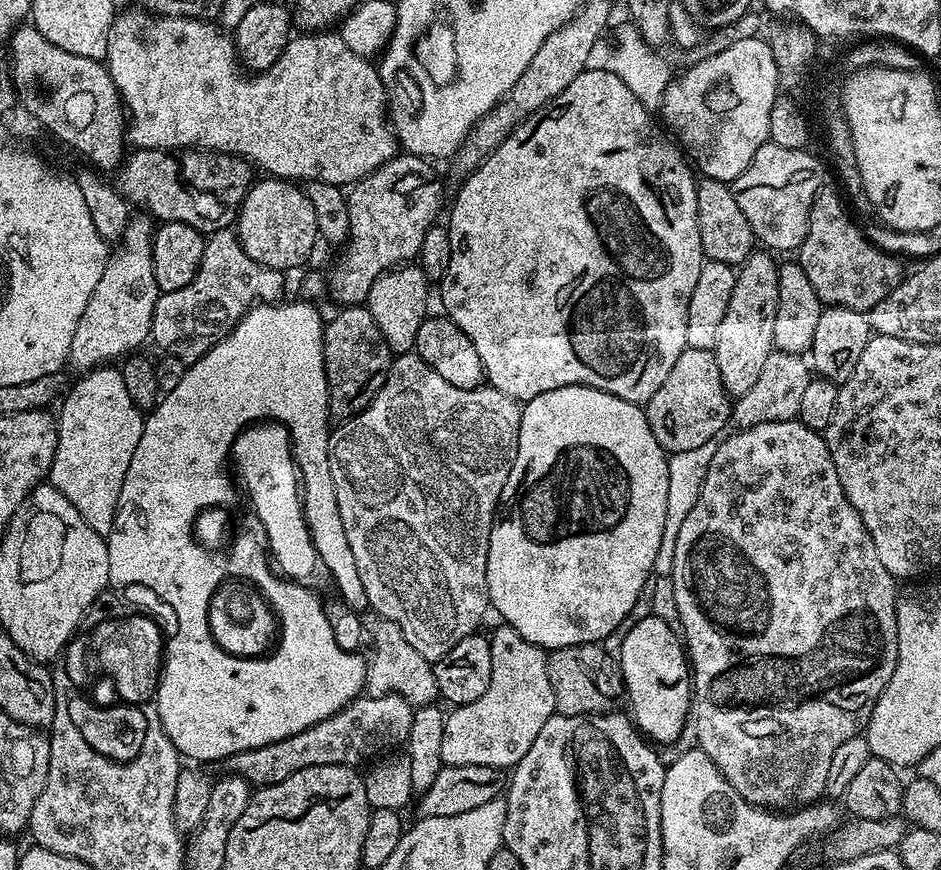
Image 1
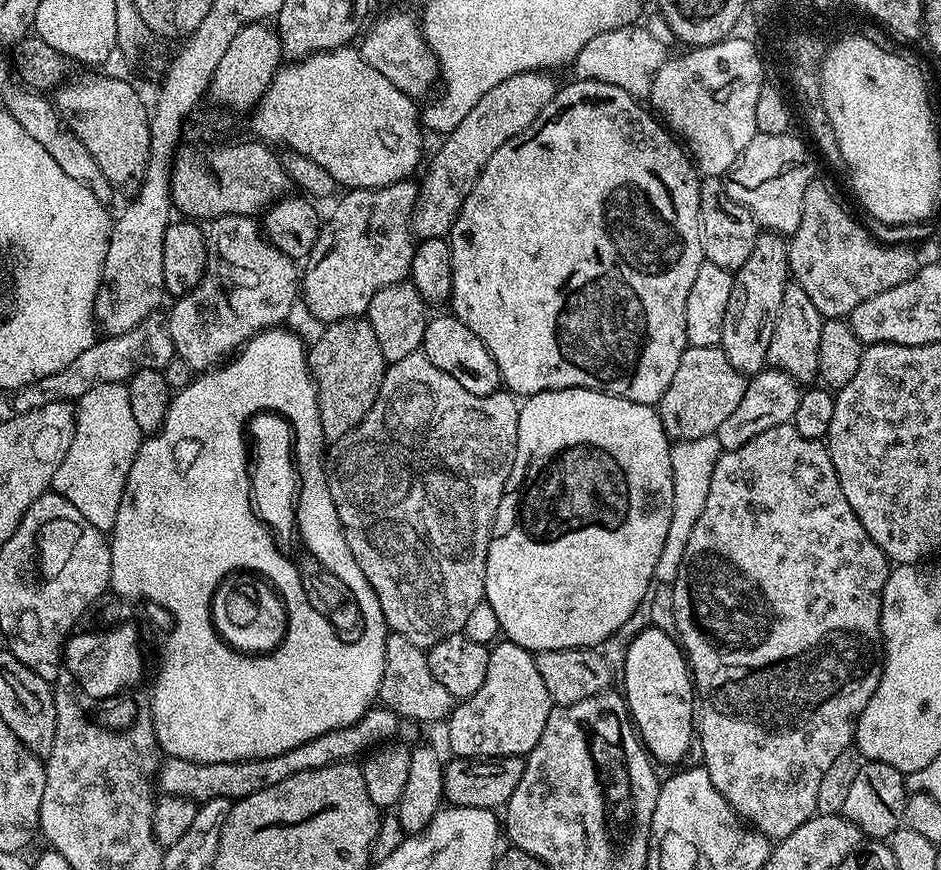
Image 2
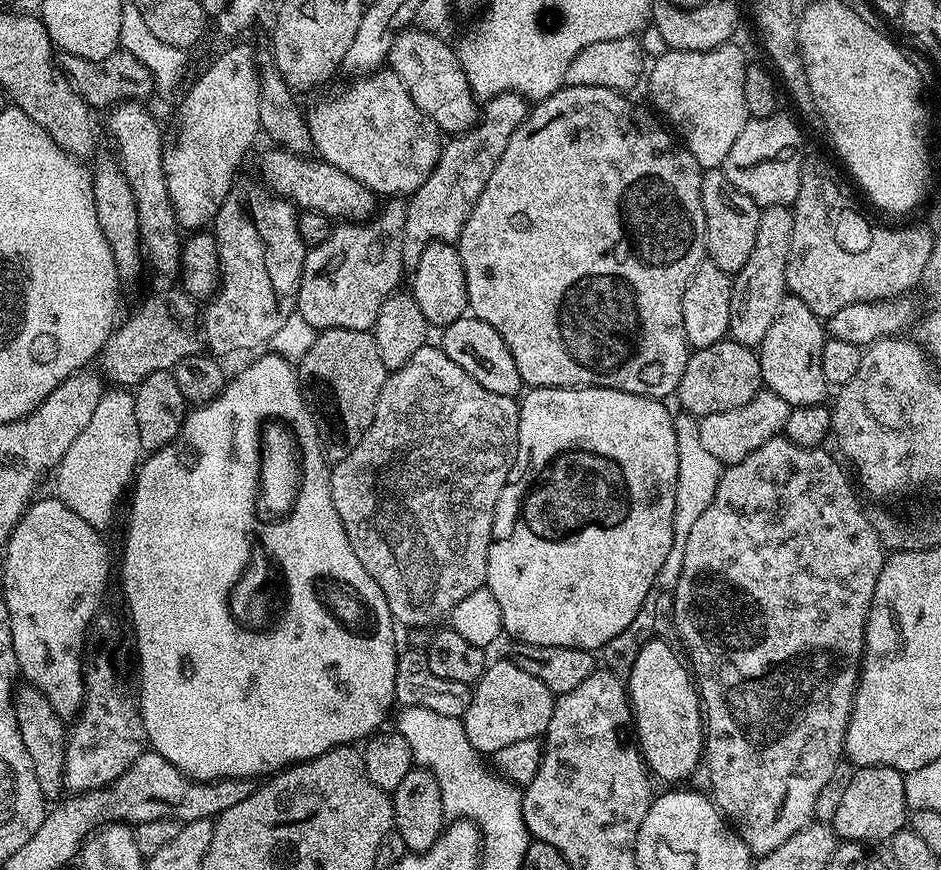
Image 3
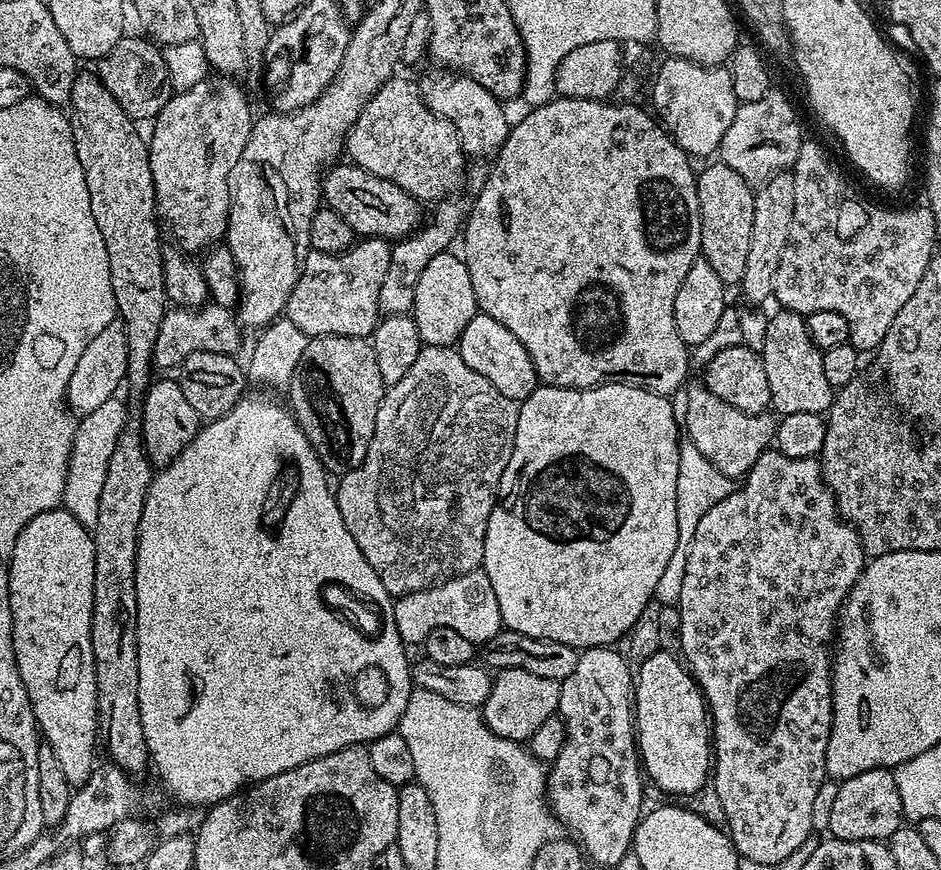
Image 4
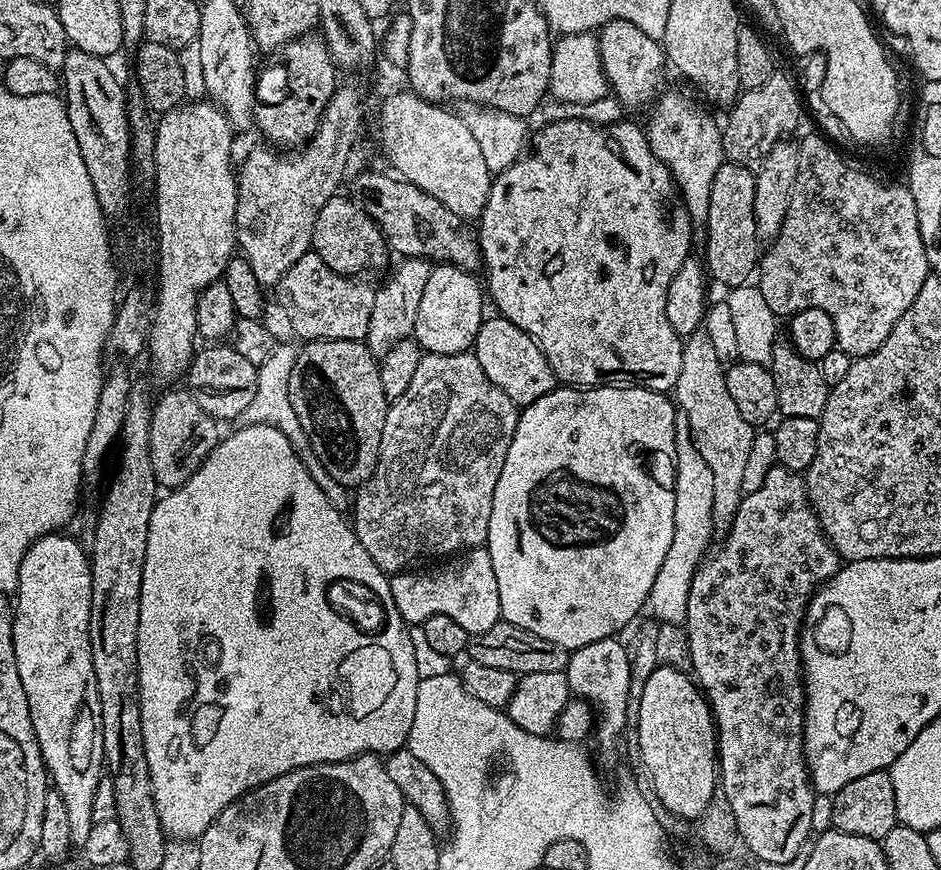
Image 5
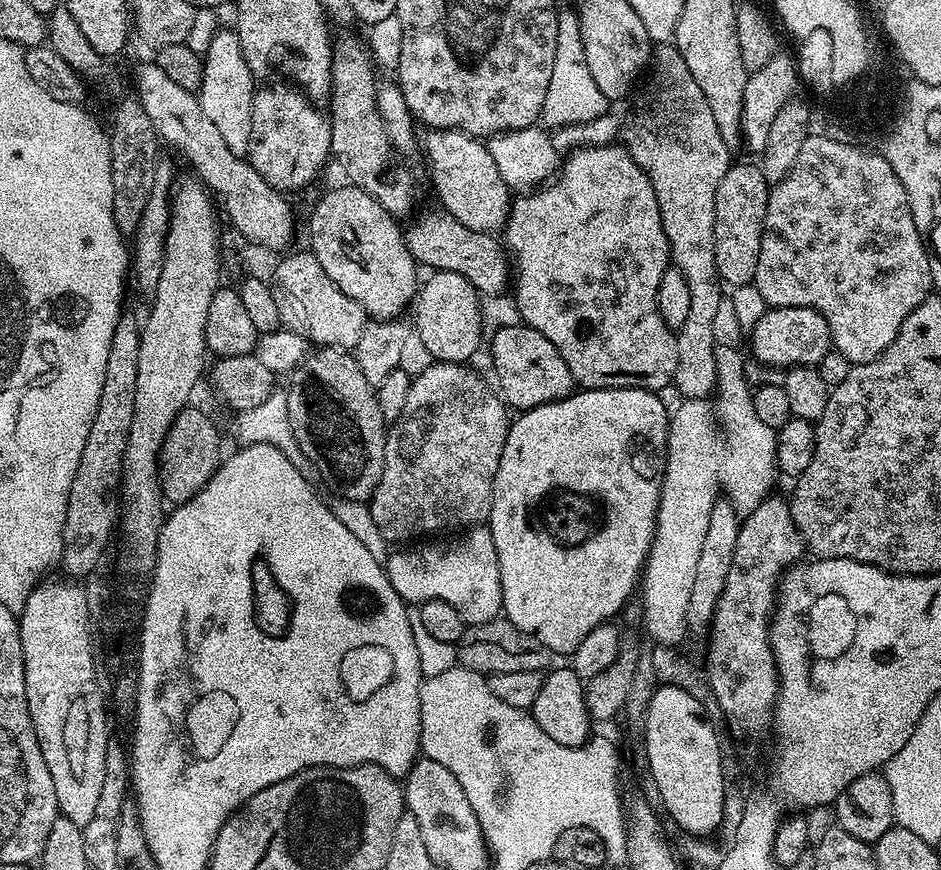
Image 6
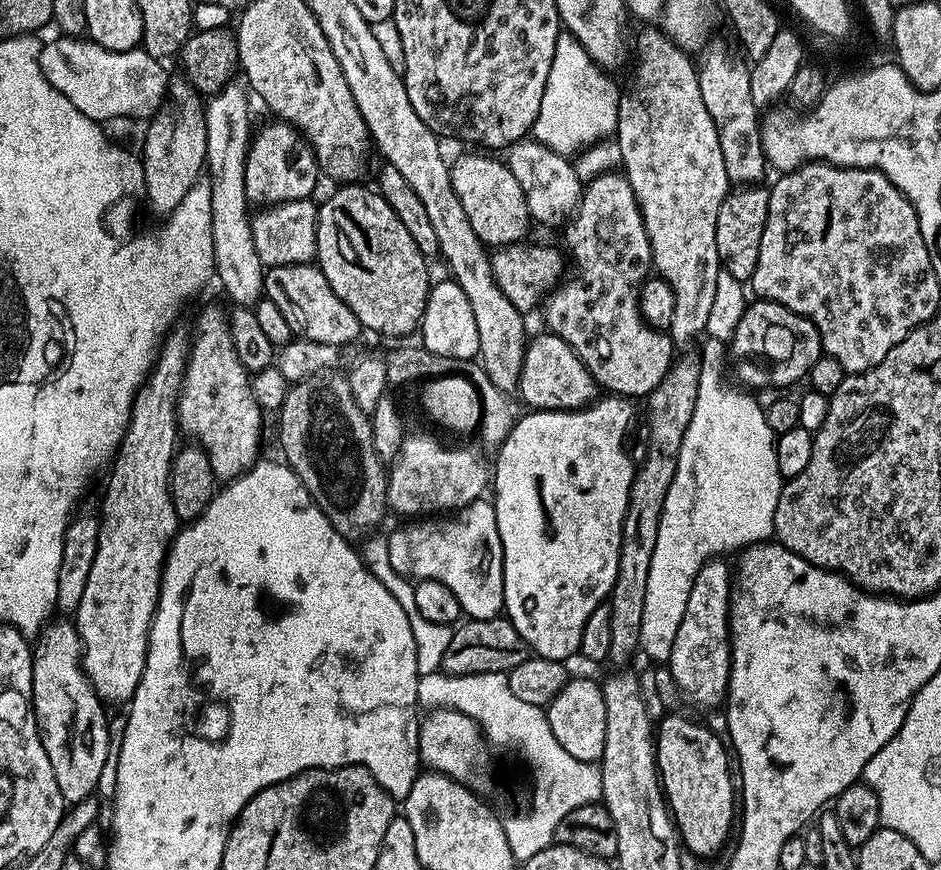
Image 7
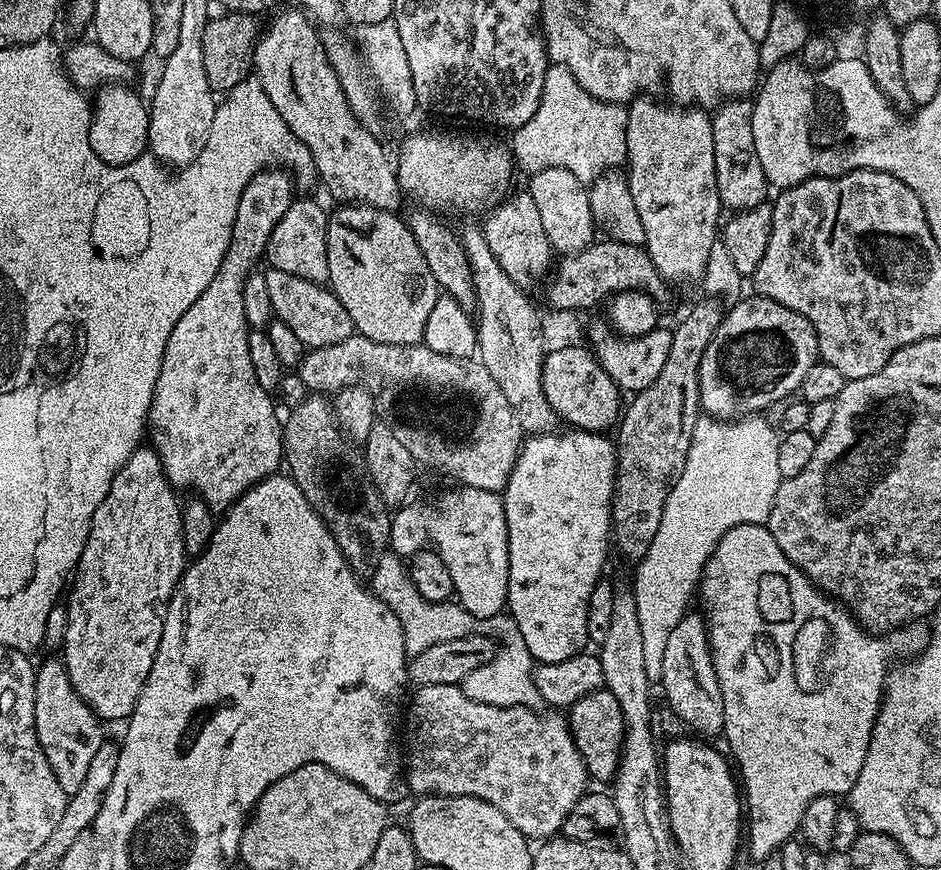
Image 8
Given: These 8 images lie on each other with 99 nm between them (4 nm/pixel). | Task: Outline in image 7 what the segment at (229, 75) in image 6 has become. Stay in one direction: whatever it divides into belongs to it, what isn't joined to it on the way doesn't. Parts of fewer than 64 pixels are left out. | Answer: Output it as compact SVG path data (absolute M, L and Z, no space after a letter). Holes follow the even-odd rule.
M229 82L221 92L207 101L204 110L206 138L208 139L208 159L206 172L210 177L212 197L210 198L210 218L214 238L215 279L220 279L224 292L233 305L252 308L264 296L264 273L262 258L254 246L252 216L246 198L246 158L248 145L254 137L252 112L248 109L248 96L243 83Z

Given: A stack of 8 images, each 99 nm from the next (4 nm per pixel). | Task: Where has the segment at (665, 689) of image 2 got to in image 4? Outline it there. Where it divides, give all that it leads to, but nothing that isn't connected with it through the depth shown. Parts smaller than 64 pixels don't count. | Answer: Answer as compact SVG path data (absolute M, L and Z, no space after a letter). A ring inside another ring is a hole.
M658 651L650 658L646 658L638 665L638 671L634 676L634 727L636 730L636 742L640 753L640 762L647 779L657 784L664 792L669 792L672 796L692 796L704 783L710 780L710 765L714 760L714 748L710 743L710 716L706 711L706 701L704 693L699 684L696 683L691 671L671 652Z

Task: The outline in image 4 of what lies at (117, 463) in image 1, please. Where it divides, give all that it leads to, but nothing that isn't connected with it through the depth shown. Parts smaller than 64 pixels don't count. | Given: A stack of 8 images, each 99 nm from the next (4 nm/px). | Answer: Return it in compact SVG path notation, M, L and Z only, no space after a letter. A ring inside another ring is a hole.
M113 398L102 402L98 410L83 417L76 425L76 437L72 443L62 506L89 530L98 526L98 506L101 503L102 486L106 483L106 472L110 470L110 458L114 455L118 438L122 430L127 428L129 419L130 413L124 409L120 398Z

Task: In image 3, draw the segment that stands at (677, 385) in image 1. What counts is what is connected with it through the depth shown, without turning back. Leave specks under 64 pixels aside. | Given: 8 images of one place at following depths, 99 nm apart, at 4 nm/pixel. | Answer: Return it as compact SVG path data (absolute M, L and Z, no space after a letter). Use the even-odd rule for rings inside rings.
M725 338L714 342L714 346L697 348L689 355L675 395L680 396L680 404L684 407L681 409L687 415L699 418L706 414L718 414L722 410L746 406L750 398L762 391L763 383L759 355L746 345Z

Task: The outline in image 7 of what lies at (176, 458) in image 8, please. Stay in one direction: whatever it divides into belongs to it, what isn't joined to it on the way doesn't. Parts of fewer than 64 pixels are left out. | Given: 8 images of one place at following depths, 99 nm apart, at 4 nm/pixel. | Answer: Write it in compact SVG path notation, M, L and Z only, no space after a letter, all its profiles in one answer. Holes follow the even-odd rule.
M271 122L257 131L248 145L246 158L246 198L252 206L275 206L309 199L316 188L316 179L322 173L316 163L314 150L304 135L290 124ZM260 204L260 205L256 205ZM204 308L196 320L196 336L191 337L188 353L188 368L184 372L184 384L180 387L180 398L176 401L176 419L181 433L193 436L201 452L208 456L210 466L214 470L217 481L237 480L252 465L261 459L260 431L264 428L265 413L254 398L252 376L246 366L242 366L242 358L238 358L238 350L234 350L234 338L230 334L228 312L220 308Z

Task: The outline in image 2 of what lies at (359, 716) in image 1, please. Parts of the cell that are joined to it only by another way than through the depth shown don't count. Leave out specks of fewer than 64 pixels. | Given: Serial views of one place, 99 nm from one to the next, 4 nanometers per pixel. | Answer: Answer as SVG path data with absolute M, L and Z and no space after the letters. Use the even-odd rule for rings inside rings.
M373 706L366 714L362 714L362 718L358 718L356 724L342 726L326 734L318 734L318 738L310 738L310 742L302 742L302 746L294 746L294 750L286 750L286 754L274 754L274 758L199 764L193 760L169 756L160 765L158 788L165 796L181 796L197 802L214 798L226 798L235 802L250 794L258 794L258 790L278 786L278 782L286 782L286 778L294 774L302 774L306 770L318 770L322 766L331 764L355 761L369 750L391 741L395 737L392 735L396 732L396 723L398 717L392 709Z

